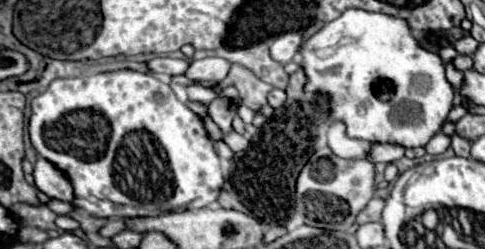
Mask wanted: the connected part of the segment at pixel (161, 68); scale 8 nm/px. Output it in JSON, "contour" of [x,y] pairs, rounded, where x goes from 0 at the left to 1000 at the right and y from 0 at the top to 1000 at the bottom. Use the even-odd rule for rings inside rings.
{"contour":[[[322,229],[305,245],[305,269],[330,301],[379,301],[392,269],[388,237],[355,237],[355,229]]]}

